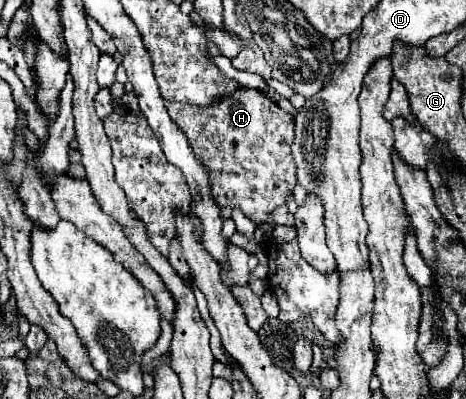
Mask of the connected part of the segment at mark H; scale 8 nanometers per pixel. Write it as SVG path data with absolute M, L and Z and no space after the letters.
M242 86L232 96L212 100L208 108L176 104L164 100L166 110L176 126L188 138L196 158L204 164L210 178L210 196L224 208L240 208L256 226L280 206L296 186L296 164L290 154L294 140L294 118L286 114L262 90Z

